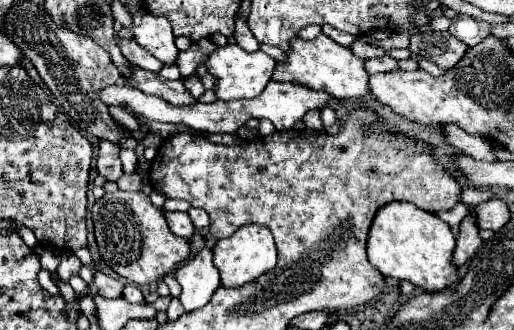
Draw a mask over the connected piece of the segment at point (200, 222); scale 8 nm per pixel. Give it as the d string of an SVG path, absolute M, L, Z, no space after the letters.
M190 208L190 210L188 210L188 216L190 216L190 220L192 220L192 224L194 224L196 230L206 228L206 226L210 224L208 214L206 214L204 210L200 210L200 208Z

